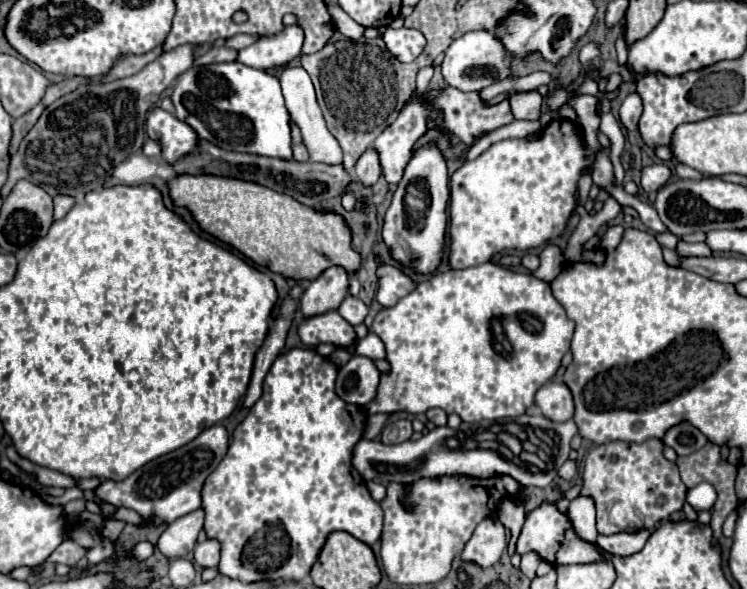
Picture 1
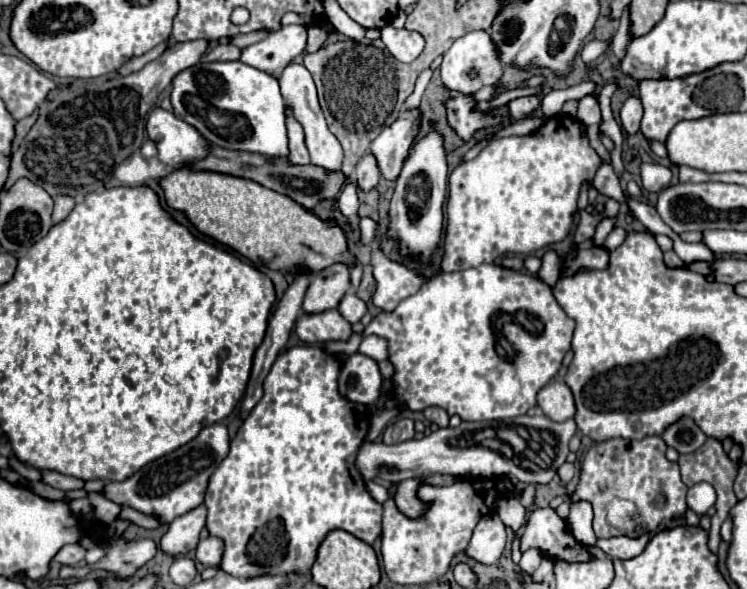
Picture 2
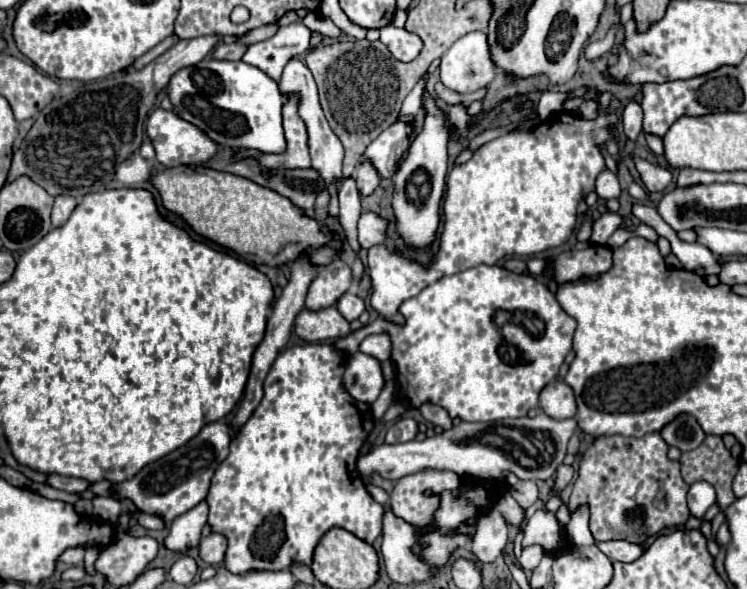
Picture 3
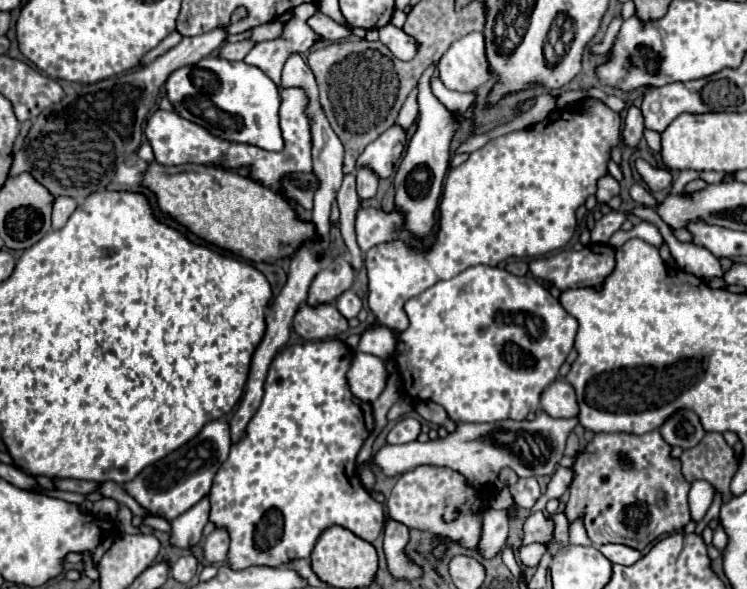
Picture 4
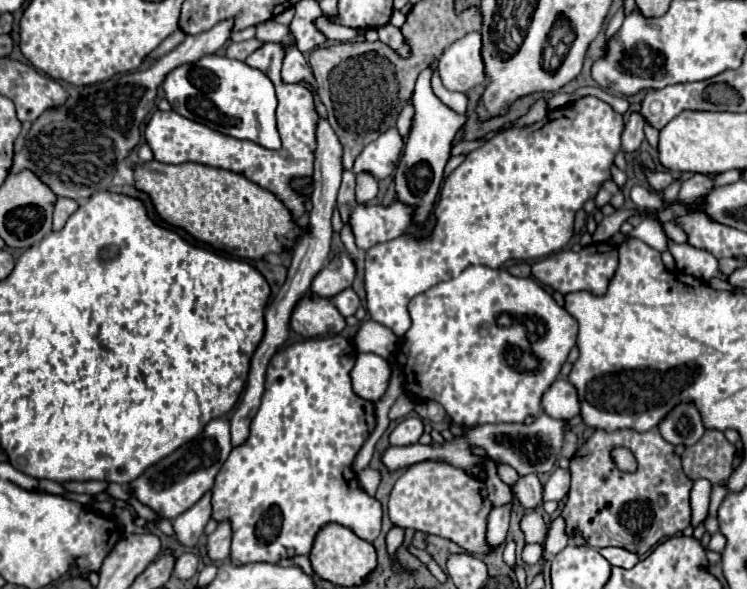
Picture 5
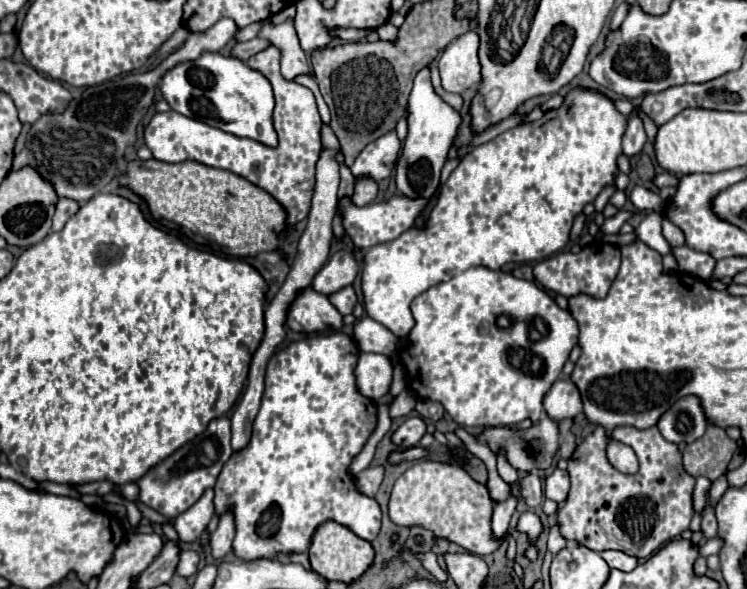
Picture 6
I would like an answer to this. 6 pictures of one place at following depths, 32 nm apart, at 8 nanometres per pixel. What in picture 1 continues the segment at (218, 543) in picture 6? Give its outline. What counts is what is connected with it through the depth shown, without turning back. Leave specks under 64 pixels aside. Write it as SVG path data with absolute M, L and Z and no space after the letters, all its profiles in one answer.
M206 540L194 548L194 562L200 568L216 568L220 560L220 544L216 540Z

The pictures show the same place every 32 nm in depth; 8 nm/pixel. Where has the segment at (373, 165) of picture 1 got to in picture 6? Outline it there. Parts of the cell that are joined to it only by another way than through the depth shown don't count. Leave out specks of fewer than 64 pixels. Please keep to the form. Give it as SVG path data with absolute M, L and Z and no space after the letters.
M360 176L356 180L352 202L356 206L366 206L366 204L370 204L376 198L376 194L378 194L378 184L372 178L368 178L368 176Z

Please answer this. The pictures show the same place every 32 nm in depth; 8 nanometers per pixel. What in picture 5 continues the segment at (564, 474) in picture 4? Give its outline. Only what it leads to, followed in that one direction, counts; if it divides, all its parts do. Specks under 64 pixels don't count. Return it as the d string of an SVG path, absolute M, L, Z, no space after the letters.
M556 468L548 480L548 484L544 486L544 494L542 494L542 500L548 502L548 500L556 500L560 502L564 498L564 494L568 492L570 488L570 470L564 470L564 468Z

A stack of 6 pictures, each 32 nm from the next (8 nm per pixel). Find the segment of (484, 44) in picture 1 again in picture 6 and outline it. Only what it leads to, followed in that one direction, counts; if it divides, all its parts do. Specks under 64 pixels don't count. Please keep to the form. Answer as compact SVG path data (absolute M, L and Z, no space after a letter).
M476 30L456 38L440 56L438 68L442 86L448 92L464 92L482 82L482 66L478 60L480 36Z

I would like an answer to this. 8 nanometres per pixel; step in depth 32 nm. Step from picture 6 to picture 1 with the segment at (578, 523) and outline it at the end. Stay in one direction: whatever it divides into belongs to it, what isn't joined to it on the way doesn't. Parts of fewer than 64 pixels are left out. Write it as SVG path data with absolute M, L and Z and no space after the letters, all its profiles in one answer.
M646 440L644 444L624 444L624 442L612 442L612 444L600 444L592 448L586 456L586 468L584 468L584 488L580 494L592 496L596 502L596 524L600 534L614 534L614 532L636 532L640 528L654 530L656 524L664 518L670 518L672 512L680 510L686 498L686 486L680 480L678 468L674 462L668 462L662 454L662 440Z

